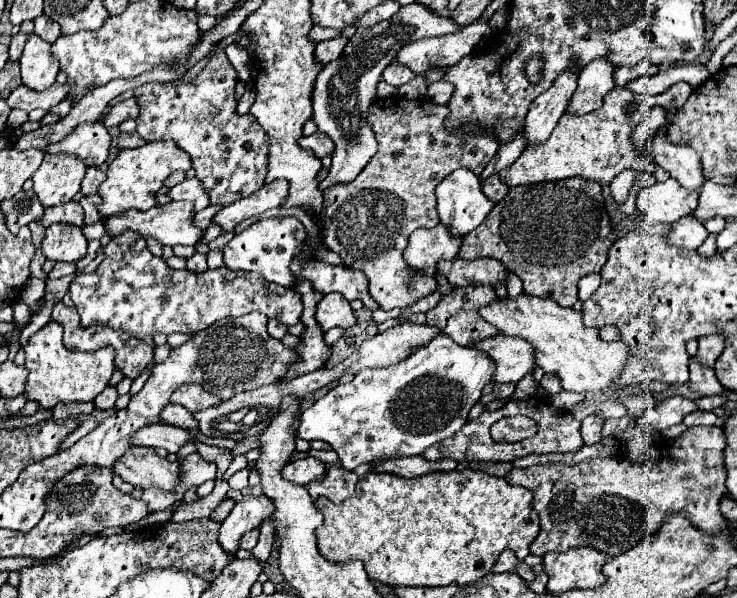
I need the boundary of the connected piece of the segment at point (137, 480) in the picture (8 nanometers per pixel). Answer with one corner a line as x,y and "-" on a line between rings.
137,446
135,452
125,452
113,466
113,472
125,482
141,488
159,486
171,490
179,482
179,464
159,458
153,448

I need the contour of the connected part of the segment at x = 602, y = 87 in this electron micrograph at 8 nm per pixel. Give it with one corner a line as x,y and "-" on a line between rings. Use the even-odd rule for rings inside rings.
591,60
587,68
579,74
579,86
569,102
567,112
573,114
587,114
599,108
603,102
603,96
615,86
613,82
613,70
607,60

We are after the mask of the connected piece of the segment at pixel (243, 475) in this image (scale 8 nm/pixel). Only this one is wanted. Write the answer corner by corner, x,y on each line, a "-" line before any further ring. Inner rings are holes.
249,468
239,470
237,474
233,474
233,476
231,476
229,486
231,486
233,490
243,490
243,488
247,488
247,476
249,476

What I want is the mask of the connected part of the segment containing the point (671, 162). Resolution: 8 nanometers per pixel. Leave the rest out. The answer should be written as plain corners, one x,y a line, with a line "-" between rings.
669,116
667,124
655,132
655,140
651,140
651,158
665,168
671,178
675,178
681,186
687,190
699,190
705,182
705,176
701,172
701,162
695,150
679,144
671,144
667,140
667,128
669,128

